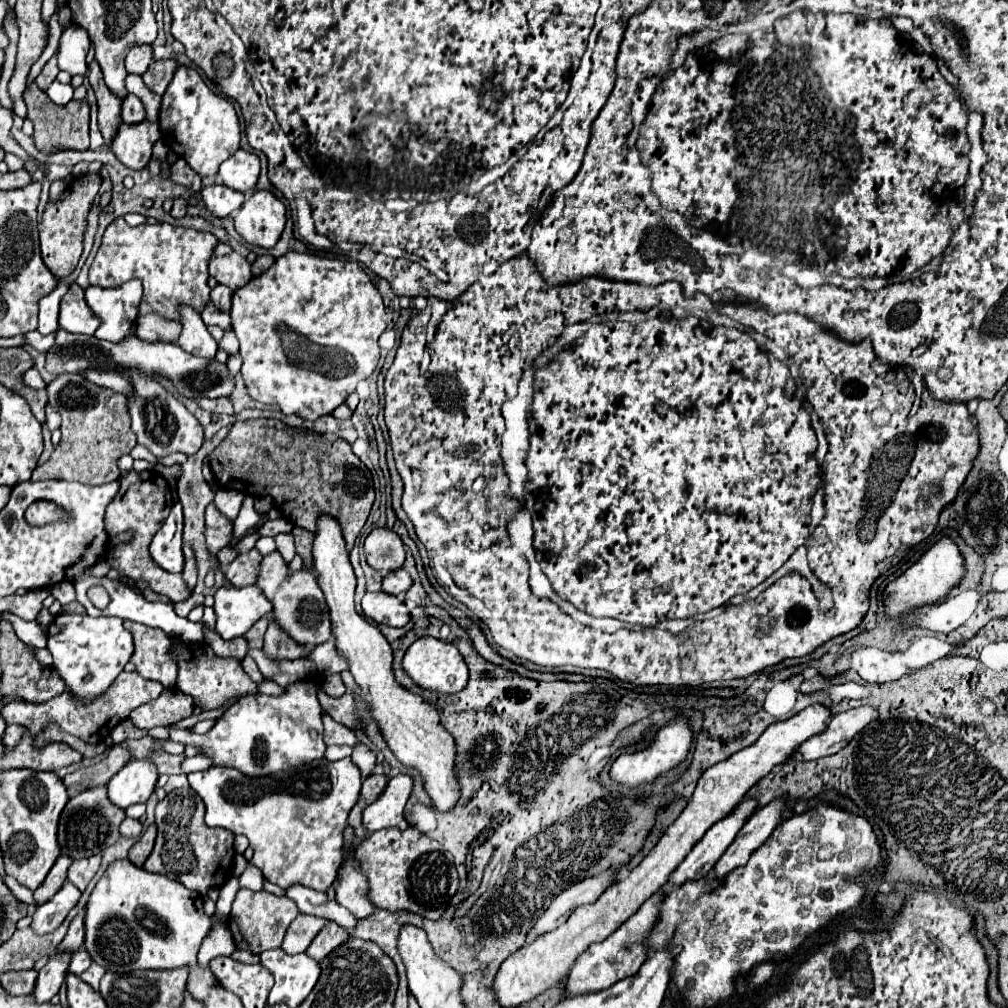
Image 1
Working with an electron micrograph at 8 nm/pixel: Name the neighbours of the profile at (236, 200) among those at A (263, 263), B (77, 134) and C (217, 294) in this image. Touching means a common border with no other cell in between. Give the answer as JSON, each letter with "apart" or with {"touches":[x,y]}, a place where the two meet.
{"A":"apart","B":"apart","C":"apart"}

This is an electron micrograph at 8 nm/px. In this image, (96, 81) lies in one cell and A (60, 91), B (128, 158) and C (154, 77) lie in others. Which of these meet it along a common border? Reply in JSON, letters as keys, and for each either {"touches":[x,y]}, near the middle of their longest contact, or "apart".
{"A":"apart","B":{"touches":[115,134]},"C":"apart"}

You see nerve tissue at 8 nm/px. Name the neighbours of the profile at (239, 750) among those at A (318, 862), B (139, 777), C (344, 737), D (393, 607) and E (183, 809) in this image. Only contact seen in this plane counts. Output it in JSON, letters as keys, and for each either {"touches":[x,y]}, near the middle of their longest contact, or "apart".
{"A":{"touches":[267,775]},"B":"apart","C":{"touches":[323,730]},"D":"apart","E":"apart"}

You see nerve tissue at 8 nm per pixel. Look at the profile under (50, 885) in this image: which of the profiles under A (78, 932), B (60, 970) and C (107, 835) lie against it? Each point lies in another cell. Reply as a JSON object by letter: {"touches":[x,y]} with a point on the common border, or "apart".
{"A":"apart","B":"apart","C":{"touches":[67,856]}}

